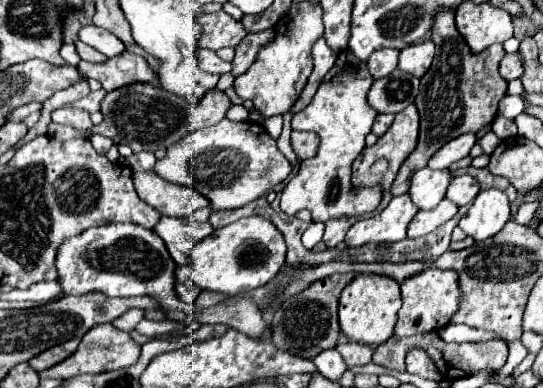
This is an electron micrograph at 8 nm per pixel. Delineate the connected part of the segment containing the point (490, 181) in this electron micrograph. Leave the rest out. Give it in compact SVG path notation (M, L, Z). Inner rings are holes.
M468 166L468 168L464 168L464 170L452 172L452 176L458 176L458 174L470 174L470 176L474 176L474 178L480 182L480 188L482 188L482 190L488 190L488 188L506 190L510 202L514 202L514 198L516 198L516 190L512 188L510 182L508 182L506 178L500 178L500 176L490 174L486 168L472 168L472 166Z

